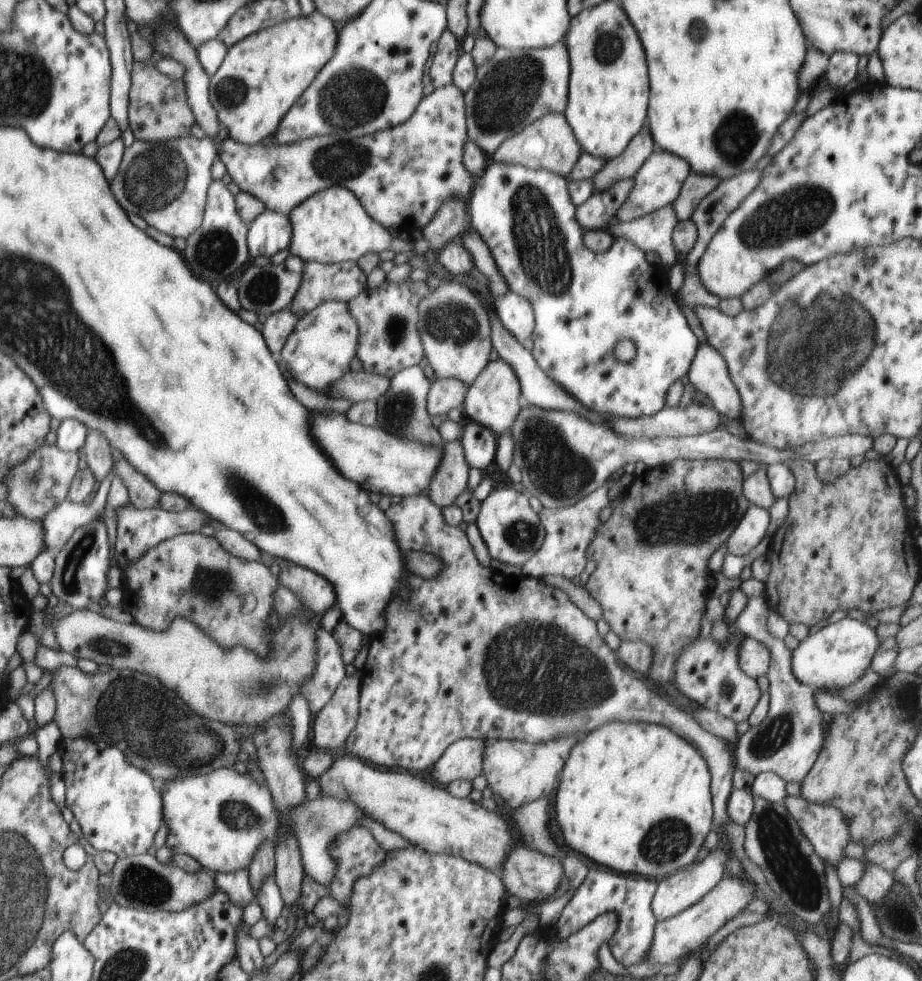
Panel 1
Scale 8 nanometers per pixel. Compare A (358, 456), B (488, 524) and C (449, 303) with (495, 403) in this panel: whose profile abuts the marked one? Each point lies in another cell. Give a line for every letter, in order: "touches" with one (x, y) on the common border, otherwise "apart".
A: apart
B: apart
C: touches (479, 373)

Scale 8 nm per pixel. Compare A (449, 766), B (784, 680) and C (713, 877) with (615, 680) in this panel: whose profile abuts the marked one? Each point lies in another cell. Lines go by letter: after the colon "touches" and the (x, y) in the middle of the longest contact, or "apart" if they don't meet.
A: touches (456, 741)
B: touches (733, 757)
C: touches (727, 858)

